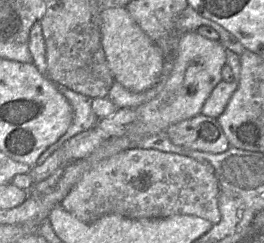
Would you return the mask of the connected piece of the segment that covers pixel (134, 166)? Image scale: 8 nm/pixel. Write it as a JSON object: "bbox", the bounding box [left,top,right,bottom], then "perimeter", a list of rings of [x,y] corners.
{"bbox":[60,147,221,224],"perimeter":[[[137,147],[117,153],[86,171],[60,204],[84,222],[108,214],[131,218],[194,215],[212,224],[221,219],[217,180],[204,164],[188,156]]]}

